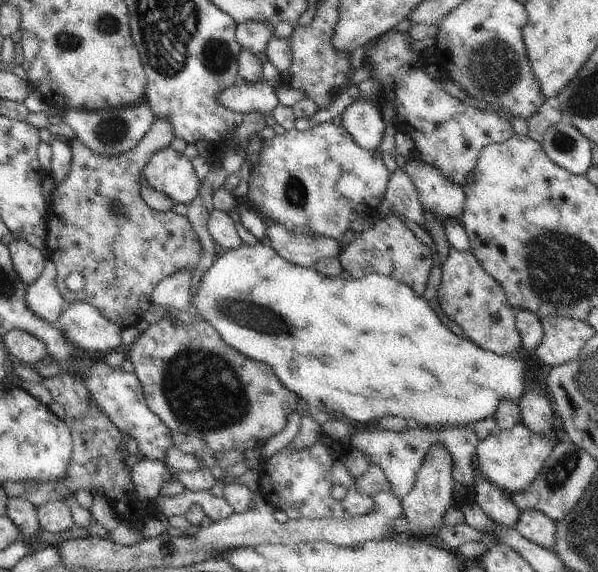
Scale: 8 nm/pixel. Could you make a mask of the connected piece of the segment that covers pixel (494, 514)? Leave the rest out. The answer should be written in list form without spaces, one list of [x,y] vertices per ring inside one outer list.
[[[473,454],[471,467],[474,475],[473,492],[474,503],[479,505],[485,515],[497,524],[514,527],[522,512],[510,498],[503,495],[503,491],[497,489],[485,474],[482,474],[478,466],[477,454]]]

